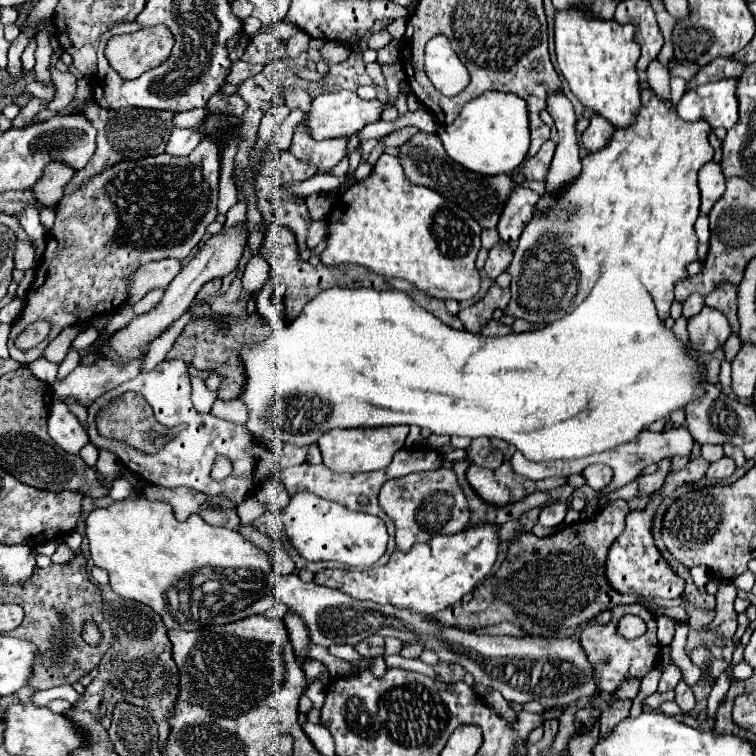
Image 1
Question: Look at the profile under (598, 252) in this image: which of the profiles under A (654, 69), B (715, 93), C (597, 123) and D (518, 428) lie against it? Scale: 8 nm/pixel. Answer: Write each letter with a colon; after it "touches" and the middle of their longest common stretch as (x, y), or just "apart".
A: touches (657, 94)
B: touches (693, 120)
C: touches (606, 145)
D: touches (583, 300)

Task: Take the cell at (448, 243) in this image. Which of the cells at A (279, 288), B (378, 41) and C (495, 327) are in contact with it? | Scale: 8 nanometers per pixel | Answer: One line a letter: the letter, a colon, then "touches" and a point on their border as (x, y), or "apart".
A: touches (327, 264)
B: apart
C: apart

